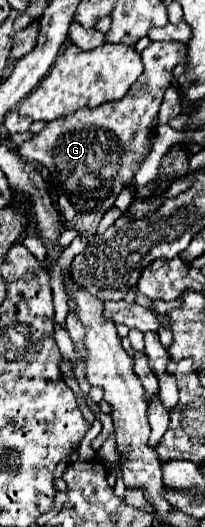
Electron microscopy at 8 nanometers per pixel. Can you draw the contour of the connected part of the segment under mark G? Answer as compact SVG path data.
M149 43L141 53L145 71L127 97L101 105L99 109L79 109L71 117L59 117L59 121L47 123L41 133L17 147L23 159L39 161L49 169L57 181L57 207L63 217L63 227L75 229L81 239L95 235L103 213L111 207L105 203L115 201L151 151L147 125L157 119L171 71L183 61L183 53L183 43Z

